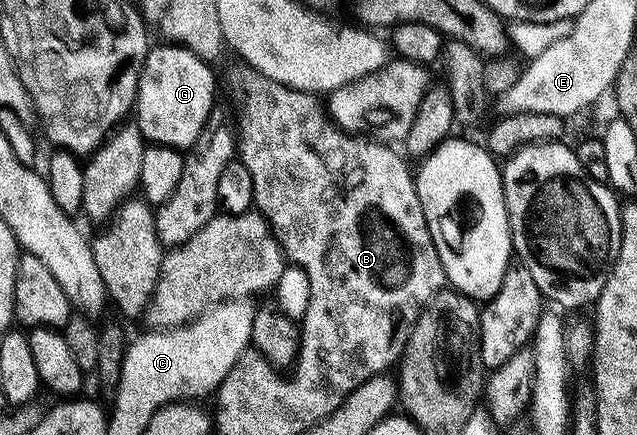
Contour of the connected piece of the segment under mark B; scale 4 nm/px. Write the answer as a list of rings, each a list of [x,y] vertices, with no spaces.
[[[238,62],[238,65],[227,74],[226,84],[230,88],[235,88],[242,99],[242,117],[239,120],[237,117],[236,120],[236,152],[242,164],[248,166],[248,174],[252,174],[253,207],[261,212],[270,224],[285,259],[293,267],[302,268],[304,274],[308,274],[310,296],[306,300],[306,315],[310,320],[322,320],[322,312],[314,312],[314,308],[338,308],[338,316],[342,316],[342,320],[350,316],[350,368],[354,368],[354,384],[360,386],[368,378],[383,375],[387,370],[393,369],[396,362],[401,361],[402,343],[409,337],[410,328],[416,323],[423,308],[446,284],[440,254],[436,254],[436,246],[432,242],[432,234],[424,218],[424,206],[420,206],[420,194],[414,185],[415,173],[402,161],[403,153],[393,152],[390,149],[393,147],[389,143],[366,134],[343,132],[330,119],[323,101],[321,104],[318,101],[321,99],[313,92],[301,92],[275,80],[269,80],[245,62]]]

